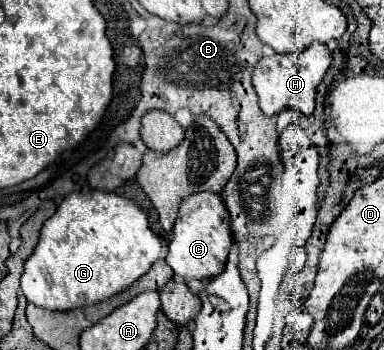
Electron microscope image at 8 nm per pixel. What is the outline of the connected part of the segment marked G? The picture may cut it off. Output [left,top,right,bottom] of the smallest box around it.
[22,190,160,312]

